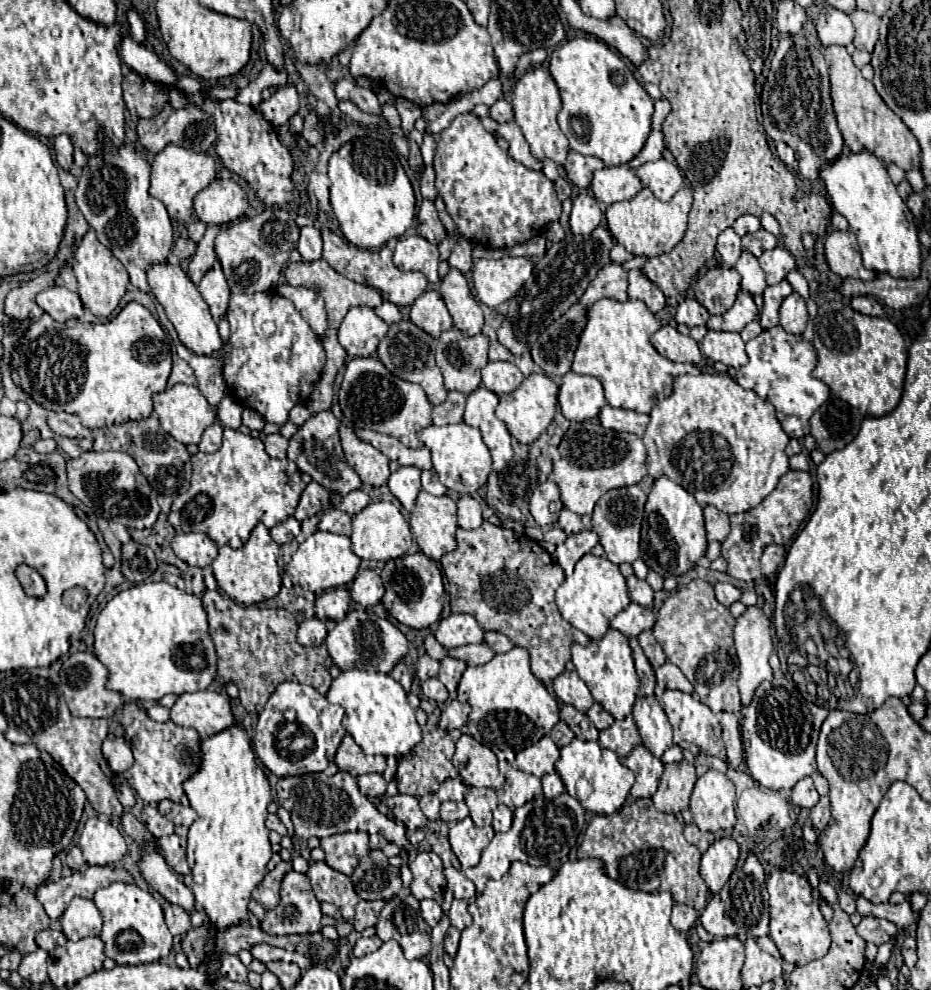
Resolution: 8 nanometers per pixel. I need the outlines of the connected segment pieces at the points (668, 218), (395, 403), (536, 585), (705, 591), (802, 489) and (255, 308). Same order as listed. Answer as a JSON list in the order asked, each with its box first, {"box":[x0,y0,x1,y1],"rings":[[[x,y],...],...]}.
[{"box":[605,185,693,257],"rings":[[[683,185],[677,195],[663,203],[659,201],[647,187],[641,189],[633,199],[613,203],[605,211],[605,219],[609,225],[609,231],[613,237],[617,237],[617,243],[625,245],[627,251],[633,255],[645,255],[645,257],[657,257],[661,253],[669,253],[685,235],[687,229],[687,215],[691,211],[693,203],[693,189],[689,185]]]},{"box":[337,357,431,449],"rings":[[[377,357],[351,359],[337,397],[345,421],[351,421],[355,427],[393,435],[403,445],[413,449],[423,447],[423,443],[417,439],[417,431],[431,423],[431,403],[423,387],[419,383],[409,383],[395,377]]]},{"box":[441,521,591,685],"rings":[[[483,521],[477,529],[463,529],[457,527],[455,531],[457,549],[441,557],[443,573],[449,581],[449,595],[451,595],[451,611],[453,613],[469,613],[477,619],[477,623],[485,631],[499,631],[513,645],[525,647],[531,655],[531,671],[533,675],[543,681],[545,685],[551,683],[563,669],[565,663],[571,659],[571,643],[587,645],[591,639],[571,627],[559,613],[555,605],[555,591],[565,581],[563,569],[551,561],[551,555],[533,539],[525,535],[517,535],[513,529],[497,527],[489,521]]]},{"box":[653,579,741,715],"rings":[[[693,579],[665,599],[657,613],[653,633],[663,647],[667,661],[683,671],[701,703],[713,711],[729,711],[737,715],[741,711],[741,699],[737,687],[739,661],[733,647],[733,625],[735,619],[729,609],[715,599],[713,587],[703,579]]]},{"box":[721,471,813,581],"rings":[[[787,471],[777,487],[751,511],[747,511],[745,515],[735,515],[731,521],[731,531],[725,537],[725,541],[721,543],[721,555],[727,559],[729,569],[727,573],[733,579],[739,581],[757,581],[761,579],[761,567],[759,567],[759,559],[761,559],[761,551],[765,545],[775,543],[775,537],[779,537],[779,543],[789,543],[793,539],[793,535],[797,533],[797,529],[801,527],[803,519],[809,515],[813,507],[813,481],[809,473],[803,471]]]},{"box":[223,291,325,425],"rings":[[[273,291],[231,295],[225,319],[231,327],[231,351],[223,361],[223,379],[229,391],[243,407],[257,411],[265,421],[283,425],[289,411],[311,395],[321,377],[325,367],[321,339],[295,305]]]}]

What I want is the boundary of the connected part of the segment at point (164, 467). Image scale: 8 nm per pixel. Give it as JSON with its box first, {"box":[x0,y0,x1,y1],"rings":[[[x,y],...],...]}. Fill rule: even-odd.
{"box":[93,413,191,499],"rings":[[[155,413],[141,421],[127,421],[121,425],[95,429],[93,451],[125,451],[125,453],[129,453],[137,461],[141,473],[147,477],[149,485],[153,489],[157,489],[163,499],[173,499],[181,487],[185,487],[185,489],[189,487],[191,455],[183,443],[175,441],[171,435],[167,437],[167,433],[161,429]]]}

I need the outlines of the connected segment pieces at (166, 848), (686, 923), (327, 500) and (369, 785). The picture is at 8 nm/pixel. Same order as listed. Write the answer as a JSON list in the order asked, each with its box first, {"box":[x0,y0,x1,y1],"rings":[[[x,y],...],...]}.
[{"box":[159,835,189,875],"rings":[[[169,835],[169,837],[161,837],[159,839],[159,847],[167,859],[167,863],[181,875],[189,873],[189,865],[185,861],[185,839],[179,835]]]},{"box":[671,903,699,931],"rings":[[[675,903],[671,923],[673,923],[673,927],[675,927],[677,931],[689,931],[689,929],[695,925],[697,919],[699,919],[699,913],[697,913],[693,907]]]},{"box":[295,483,331,521],"rings":[[[309,483],[301,495],[299,505],[297,505],[295,519],[303,521],[303,519],[313,517],[321,511],[327,511],[329,507],[331,507],[331,493],[317,483]]]},{"box":[359,775,387,797],"rings":[[[365,775],[365,777],[361,777],[359,779],[359,785],[361,785],[361,789],[367,793],[367,795],[371,795],[371,797],[381,797],[381,795],[385,795],[385,789],[387,789],[387,781],[385,781],[385,777],[383,775]]]}]

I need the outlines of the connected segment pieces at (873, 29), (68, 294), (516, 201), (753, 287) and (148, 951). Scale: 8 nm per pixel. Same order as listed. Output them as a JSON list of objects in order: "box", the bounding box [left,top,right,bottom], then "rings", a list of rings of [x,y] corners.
[{"box":[851,9,881,51],"rings":[[[855,9],[851,15],[851,21],[855,25],[855,39],[853,39],[853,45],[857,49],[863,49],[863,51],[873,51],[873,45],[879,37],[879,23],[881,19],[873,13],[865,13],[865,11],[859,11]]]},{"box":[35,287,83,321],"rings":[[[49,287],[35,297],[35,303],[51,315],[55,321],[79,319],[83,315],[83,305],[77,293],[65,287]]]},{"box":[433,113,561,249],"rings":[[[475,113],[457,115],[451,121],[451,125],[441,131],[433,167],[437,173],[437,193],[445,201],[445,209],[451,215],[455,229],[469,241],[481,243],[491,249],[513,247],[529,241],[531,237],[541,233],[549,223],[559,221],[561,217],[561,201],[557,199],[555,185],[543,175],[543,171],[529,169],[523,163],[515,161],[507,151],[503,151],[497,145],[495,137],[489,131],[485,131]]]},{"box":[735,249,767,295],"rings":[[[743,249],[735,269],[741,273],[741,289],[745,289],[745,291],[749,291],[753,295],[761,295],[763,293],[763,289],[767,287],[765,273],[763,273],[763,269],[759,265],[759,259],[753,253]]]},{"box":[93,883,173,965],"rings":[[[113,883],[105,889],[97,889],[93,901],[103,915],[101,939],[105,943],[105,955],[117,961],[117,965],[153,963],[171,951],[173,937],[163,921],[163,909],[149,891],[131,883]]]}]

